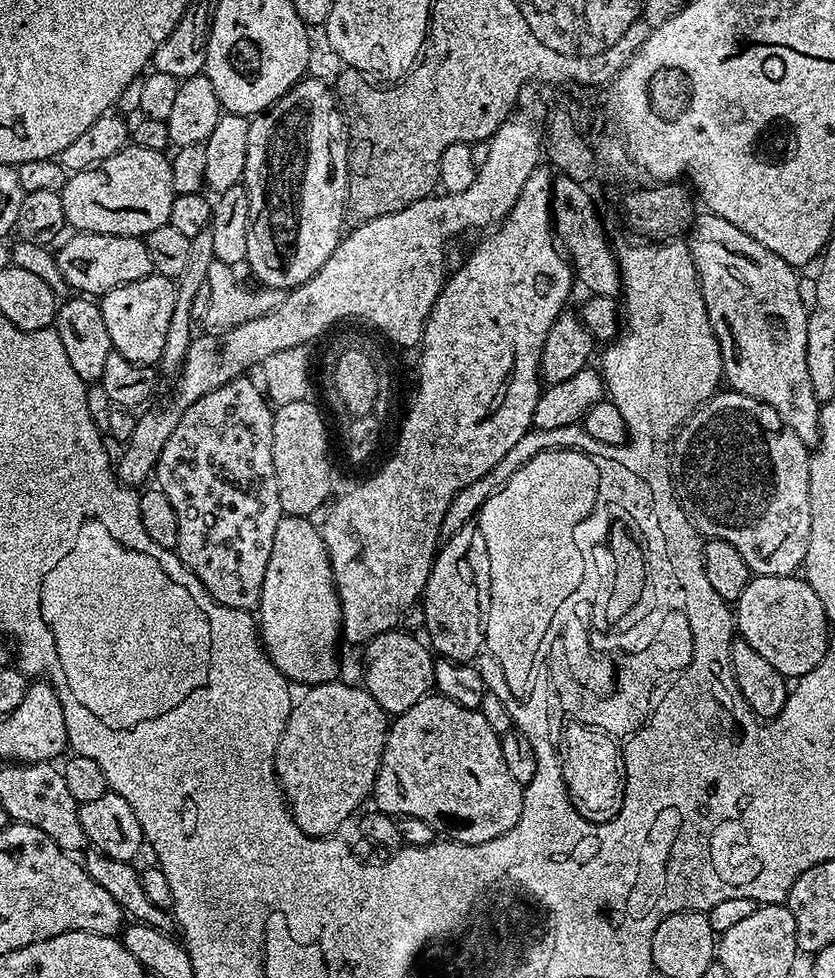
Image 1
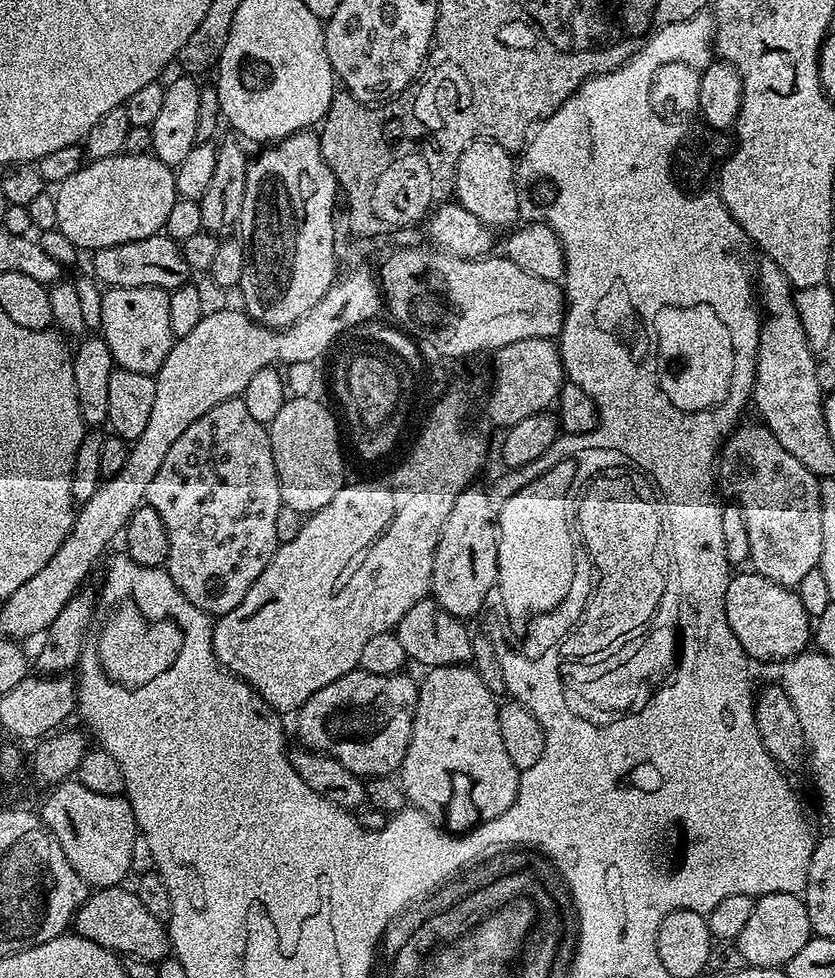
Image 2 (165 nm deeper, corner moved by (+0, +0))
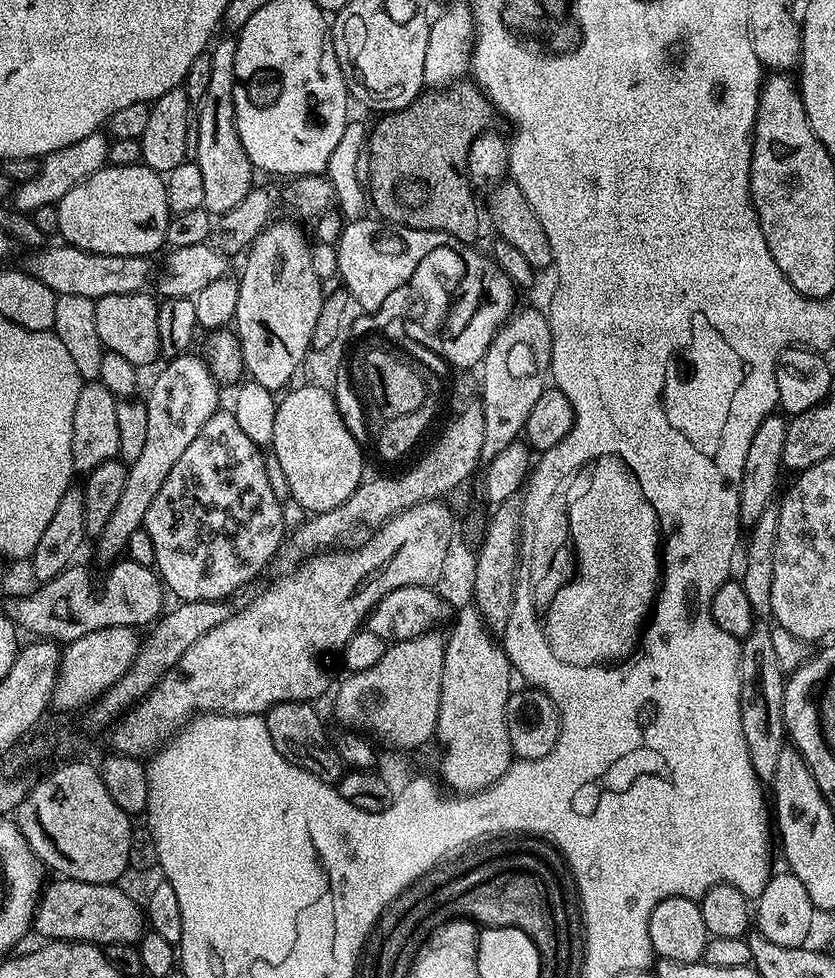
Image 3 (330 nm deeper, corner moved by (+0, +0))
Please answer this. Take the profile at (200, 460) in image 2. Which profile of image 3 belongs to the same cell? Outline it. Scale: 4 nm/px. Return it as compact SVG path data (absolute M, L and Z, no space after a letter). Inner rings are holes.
M217 410L210 422L198 430L198 438L190 442L182 458L174 462L174 470L166 474L162 490L158 490L154 502L150 502L150 510L146 510L143 531L148 532L150 542L154 542L155 571L165 589L177 596L177 601L227 601L227 596L246 587L275 558L283 540L285 543L282 502L274 494L270 478L266 478L269 461L264 455L239 428L232 411Z

